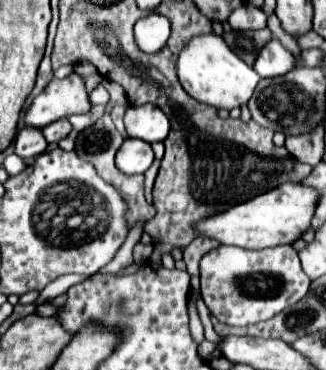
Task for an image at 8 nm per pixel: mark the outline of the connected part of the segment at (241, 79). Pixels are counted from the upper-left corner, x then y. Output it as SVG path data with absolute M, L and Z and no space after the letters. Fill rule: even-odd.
M199 35L193 37L179 53L177 59L177 75L179 81L183 85L183 89L197 101L207 103L211 107L217 109L233 109L233 107L241 107L243 103L249 101L249 97L253 95L257 83L259 83L259 75L253 71L253 67L249 67L245 61L241 61L223 41L223 37L219 35Z

